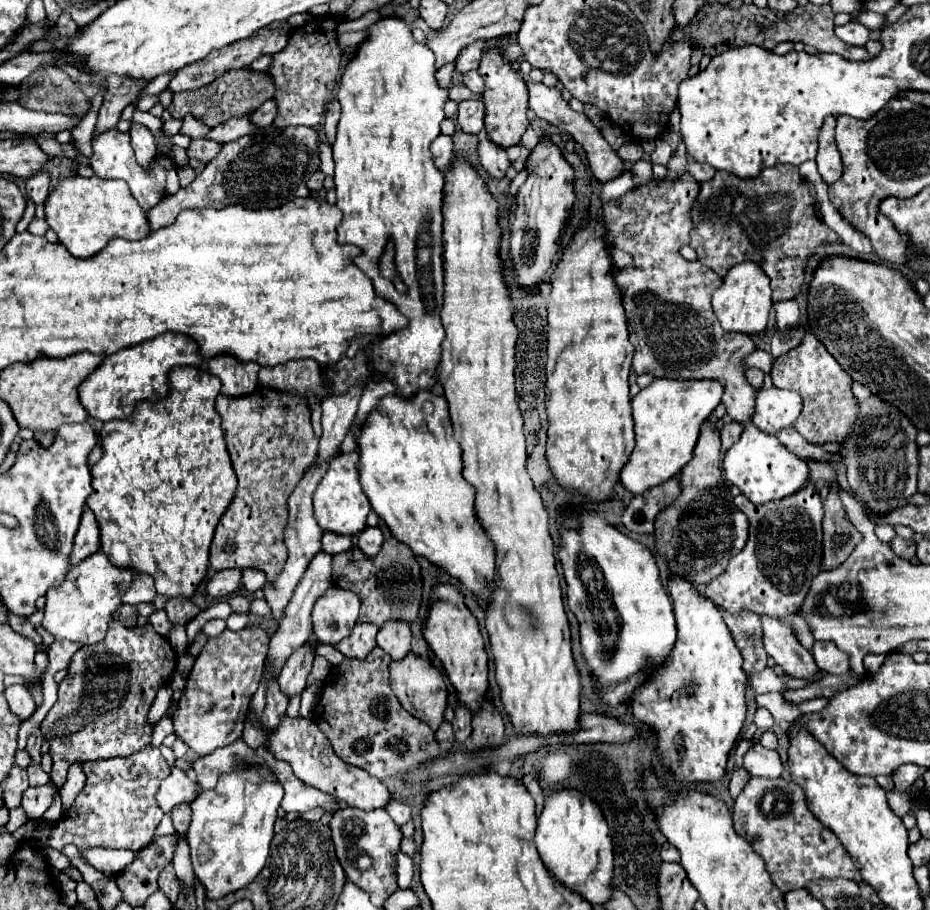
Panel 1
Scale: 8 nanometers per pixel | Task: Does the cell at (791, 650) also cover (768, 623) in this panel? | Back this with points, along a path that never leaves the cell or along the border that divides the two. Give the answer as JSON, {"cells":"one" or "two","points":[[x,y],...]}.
{"cells":"one","points":[[776,638]]}

